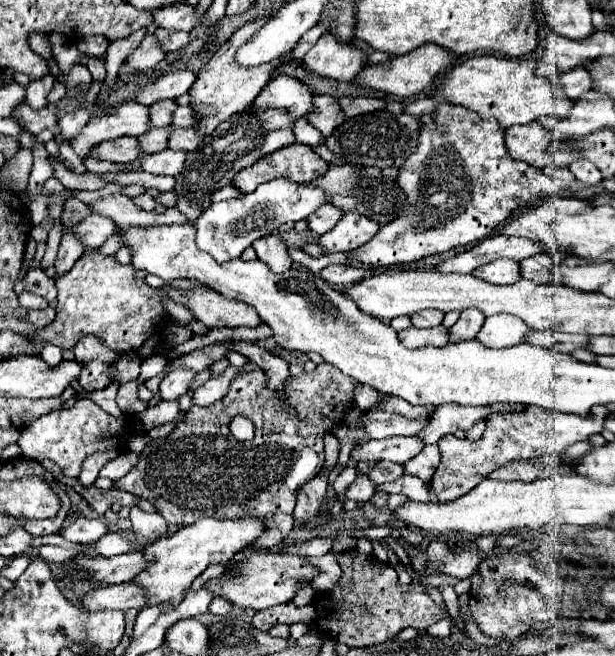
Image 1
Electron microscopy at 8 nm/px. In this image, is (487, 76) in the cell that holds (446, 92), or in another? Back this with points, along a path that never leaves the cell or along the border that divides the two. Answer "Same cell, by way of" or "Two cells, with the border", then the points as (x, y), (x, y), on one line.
Same cell, by way of (466, 88)

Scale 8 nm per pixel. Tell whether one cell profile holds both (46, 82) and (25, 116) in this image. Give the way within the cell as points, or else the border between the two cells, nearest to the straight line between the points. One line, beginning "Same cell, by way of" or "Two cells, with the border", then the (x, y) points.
Two cells, with the border (24, 102), (27, 102), (33, 109), (38, 110), (48, 106)

